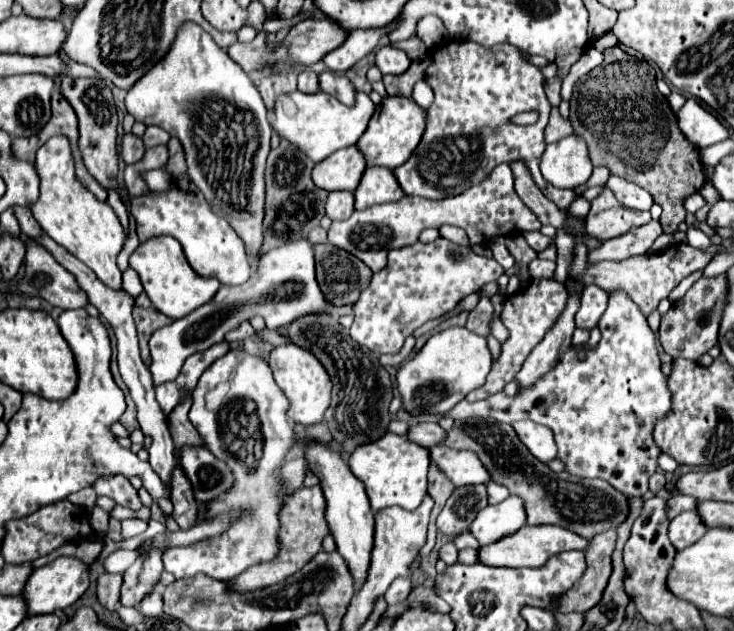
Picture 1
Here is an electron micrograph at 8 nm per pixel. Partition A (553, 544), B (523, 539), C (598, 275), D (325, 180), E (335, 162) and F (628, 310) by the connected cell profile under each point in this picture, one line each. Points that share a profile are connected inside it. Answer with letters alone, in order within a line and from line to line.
A B
C
D E
F

